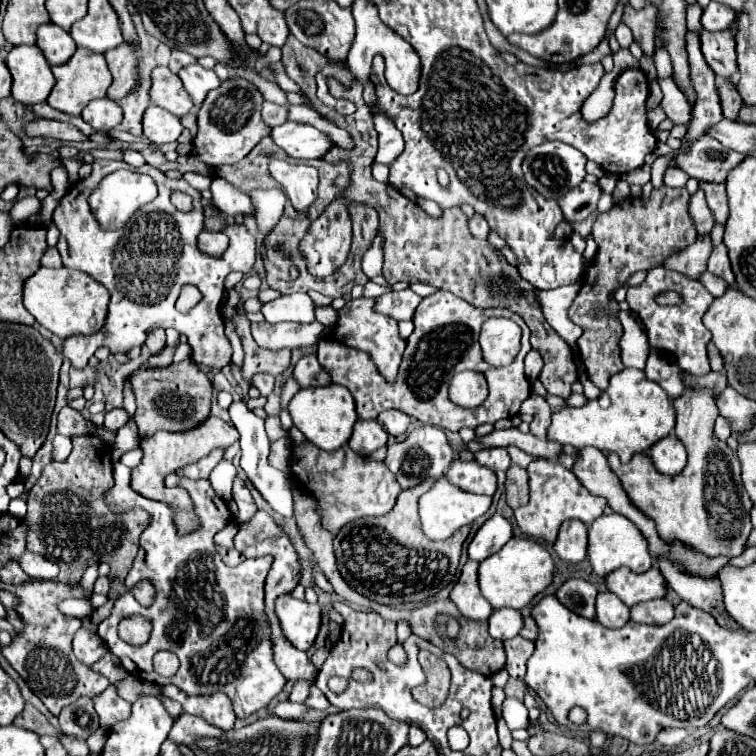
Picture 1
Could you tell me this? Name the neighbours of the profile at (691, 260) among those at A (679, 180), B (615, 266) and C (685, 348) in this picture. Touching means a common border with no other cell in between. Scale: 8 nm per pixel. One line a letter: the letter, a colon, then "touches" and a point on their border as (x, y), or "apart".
A: apart
B: touches (679, 250)
C: touches (680, 273)

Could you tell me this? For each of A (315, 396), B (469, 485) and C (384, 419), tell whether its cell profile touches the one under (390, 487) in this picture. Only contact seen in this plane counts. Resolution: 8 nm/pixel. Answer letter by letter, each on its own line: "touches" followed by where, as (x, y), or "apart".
A: touches (325, 450)
B: apart
C: apart

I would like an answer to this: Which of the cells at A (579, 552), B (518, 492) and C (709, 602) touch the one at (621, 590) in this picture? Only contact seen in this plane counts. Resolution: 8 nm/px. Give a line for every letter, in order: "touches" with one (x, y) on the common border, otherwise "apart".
A: apart
B: apart
C: touches (661, 573)

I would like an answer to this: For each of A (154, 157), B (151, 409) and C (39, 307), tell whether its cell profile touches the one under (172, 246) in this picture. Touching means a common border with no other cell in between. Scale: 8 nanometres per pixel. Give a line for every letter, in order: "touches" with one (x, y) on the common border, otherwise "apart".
A: touches (155, 166)
B: touches (196, 362)
C: touches (108, 301)

